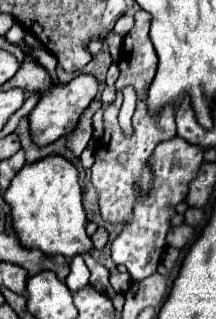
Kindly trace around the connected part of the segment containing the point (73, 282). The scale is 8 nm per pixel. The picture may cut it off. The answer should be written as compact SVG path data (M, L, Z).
M79 255L79 257L75 257L75 259L71 261L71 273L67 275L65 285L75 293L75 291L79 291L79 289L83 289L83 287L89 285L89 275L91 275L91 273L89 273L89 269L87 269L83 257Z

